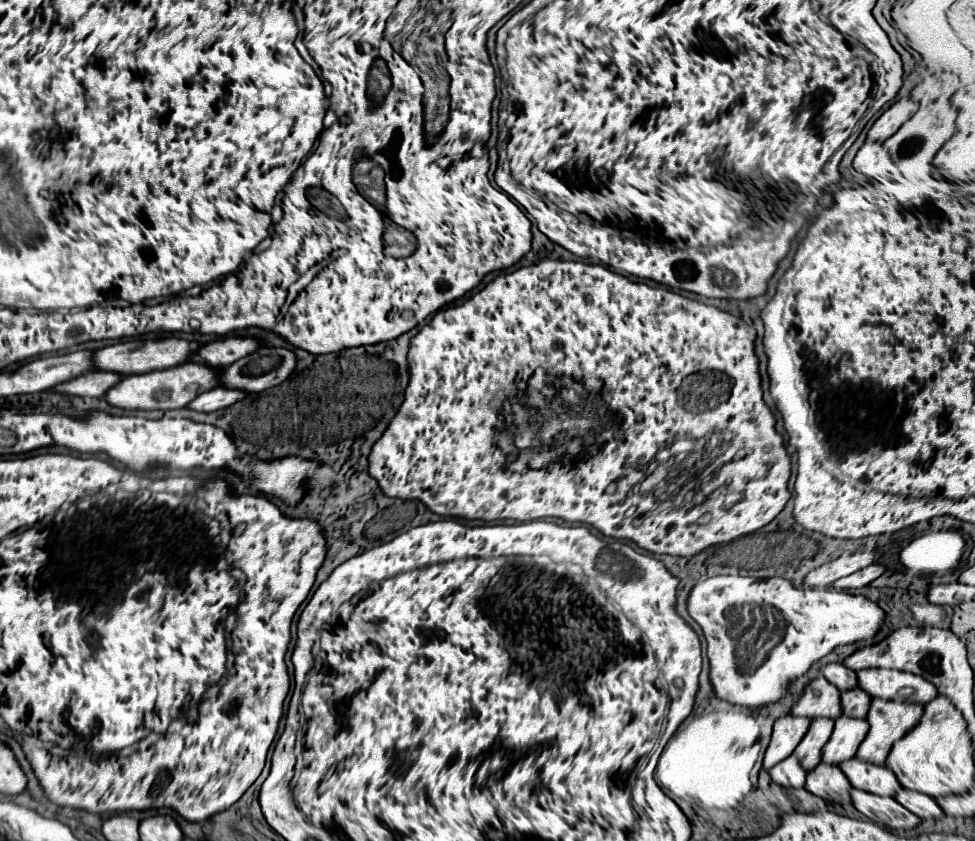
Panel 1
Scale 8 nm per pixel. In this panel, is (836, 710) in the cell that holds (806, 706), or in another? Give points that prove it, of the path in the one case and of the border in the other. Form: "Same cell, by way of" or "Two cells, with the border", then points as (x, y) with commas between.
Same cell, by way of (821, 707)

